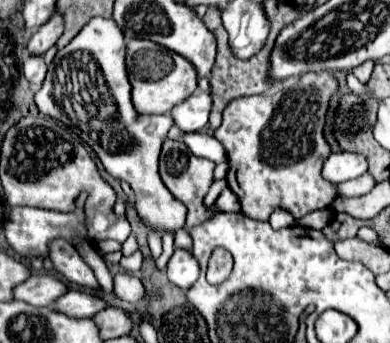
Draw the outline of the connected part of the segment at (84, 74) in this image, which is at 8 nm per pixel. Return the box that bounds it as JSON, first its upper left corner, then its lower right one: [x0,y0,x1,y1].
[35,17,187,231]

